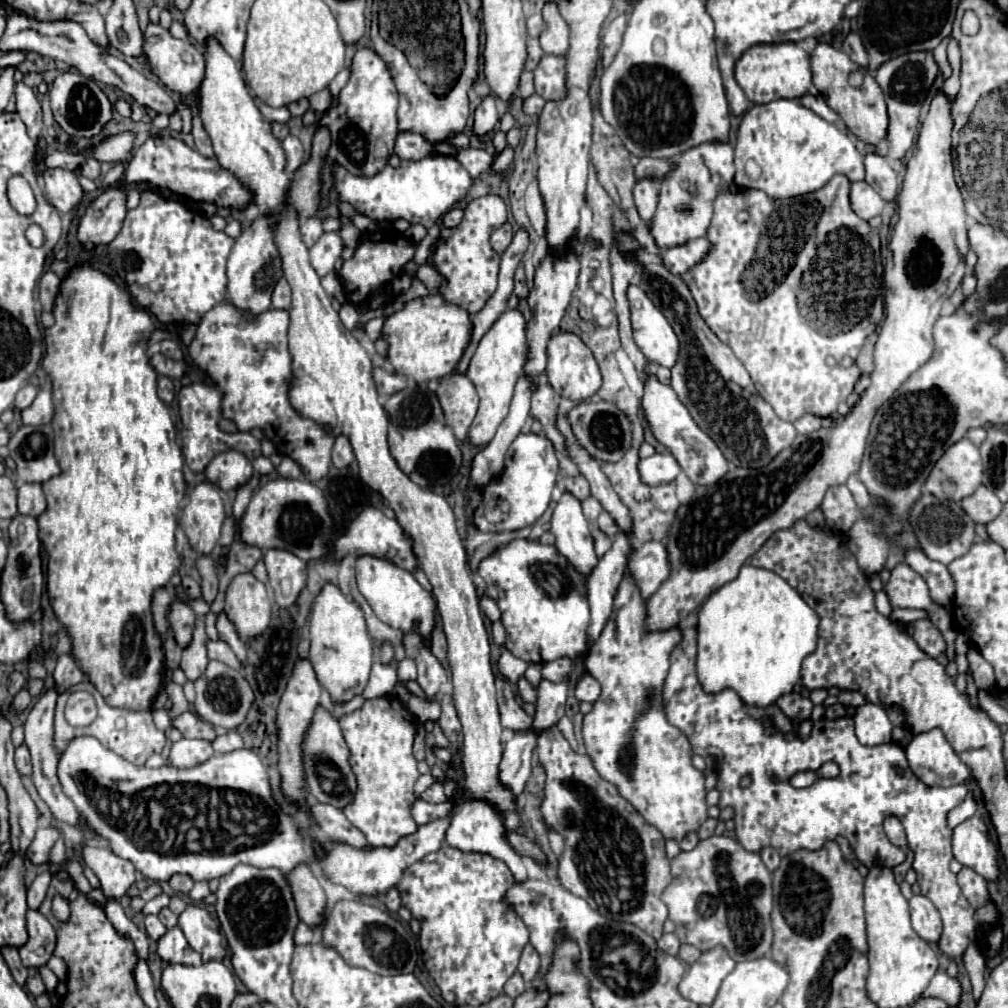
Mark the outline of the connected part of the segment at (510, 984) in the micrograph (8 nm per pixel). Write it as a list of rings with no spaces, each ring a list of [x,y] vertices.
[[[519,971],[513,973],[511,979],[509,979],[509,981],[505,983],[505,987],[503,987],[505,995],[509,995],[511,999],[515,999],[517,995],[521,995],[525,989],[527,989],[527,983],[521,979],[521,973],[519,973]]]

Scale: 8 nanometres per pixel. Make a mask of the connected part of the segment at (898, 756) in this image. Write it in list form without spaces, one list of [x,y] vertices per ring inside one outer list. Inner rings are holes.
[[[683,629],[683,641],[671,655],[671,669],[663,689],[665,715],[669,723],[689,735],[691,747],[697,755],[715,757],[719,769],[717,789],[721,791],[719,807],[735,807],[735,835],[739,843],[753,853],[771,845],[781,857],[785,857],[789,851],[801,847],[809,851],[821,849],[825,841],[845,835],[857,859],[867,867],[875,863],[895,867],[905,861],[905,853],[889,843],[883,831],[883,821],[889,815],[897,817],[905,827],[913,851],[913,869],[917,871],[921,893],[929,897],[941,913],[943,933],[937,947],[947,957],[961,957],[969,943],[975,941],[975,909],[961,893],[957,877],[949,871],[949,861],[953,859],[953,831],[947,827],[947,813],[967,797],[967,787],[963,783],[953,787],[925,785],[909,769],[905,751],[899,743],[875,747],[861,745],[849,717],[815,721],[807,741],[801,741],[799,737],[785,739],[785,733],[791,731],[791,723],[777,705],[767,709],[749,707],[731,689],[715,695],[701,689],[695,675],[695,639],[695,629]],[[763,717],[773,721],[773,735],[765,733],[765,725],[761,723]],[[827,761],[837,763],[841,769],[835,779],[817,779],[817,783],[805,789],[789,785],[789,779],[795,773],[819,769]],[[899,767],[905,769],[903,777],[897,777]],[[743,777],[751,777],[751,787],[739,787]]]

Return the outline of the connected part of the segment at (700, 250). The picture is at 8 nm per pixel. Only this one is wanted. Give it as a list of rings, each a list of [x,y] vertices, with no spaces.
[[[707,237],[689,241],[681,247],[671,247],[663,251],[663,265],[673,273],[673,275],[683,275],[695,265],[699,265],[707,253],[711,251],[711,241]]]

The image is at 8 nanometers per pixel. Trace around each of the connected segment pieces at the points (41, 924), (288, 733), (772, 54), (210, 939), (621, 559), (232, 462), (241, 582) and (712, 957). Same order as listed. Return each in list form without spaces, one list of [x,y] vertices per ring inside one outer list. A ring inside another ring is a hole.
[[[27,911],[27,943],[19,949],[25,967],[41,967],[53,955],[57,937],[51,923],[39,911]]]
[[[297,659],[291,679],[287,683],[285,695],[281,697],[281,703],[279,703],[277,727],[279,727],[279,771],[283,777],[281,789],[289,799],[295,799],[301,803],[305,803],[305,795],[307,795],[305,773],[301,767],[301,743],[305,739],[305,731],[311,723],[311,717],[319,703],[319,697],[321,697],[321,685],[315,679],[315,671],[313,671],[309,659]]]
[[[771,43],[747,49],[735,65],[735,79],[751,103],[769,103],[773,99],[799,99],[811,87],[811,63],[797,43]]]
[[[187,905],[187,909],[179,915],[179,929],[183,931],[189,945],[201,953],[203,961],[223,959],[223,933],[219,931],[219,923],[205,907]]]
[[[617,533],[613,547],[599,559],[587,581],[587,599],[591,607],[591,625],[589,639],[591,643],[603,631],[611,611],[617,587],[623,579],[627,567],[627,555],[631,551],[631,541],[625,533]]]
[[[223,451],[221,455],[215,455],[205,467],[205,477],[219,489],[231,491],[243,487],[253,477],[253,467],[243,453]]]
[[[251,573],[237,575],[225,595],[225,613],[243,641],[261,635],[271,619],[271,603],[265,585]]]
[[[717,945],[705,953],[689,967],[679,983],[679,991],[685,999],[697,1005],[711,1005],[721,981],[733,971],[735,961],[729,957],[723,945]]]

